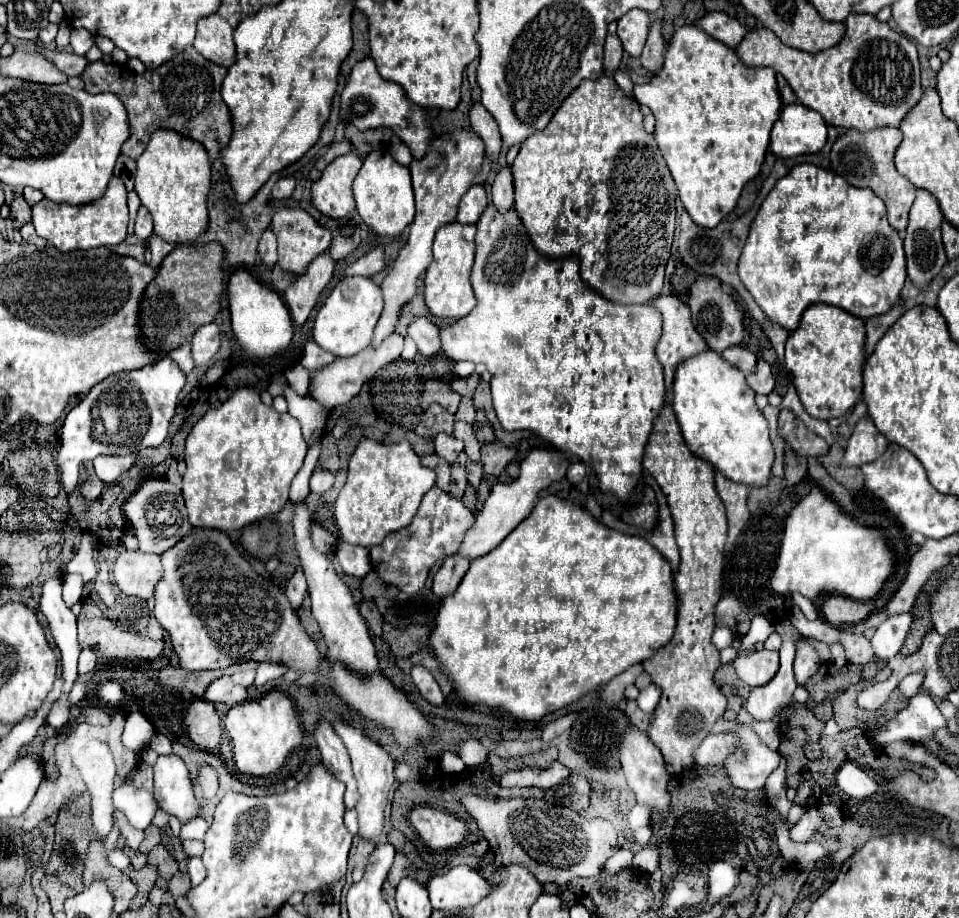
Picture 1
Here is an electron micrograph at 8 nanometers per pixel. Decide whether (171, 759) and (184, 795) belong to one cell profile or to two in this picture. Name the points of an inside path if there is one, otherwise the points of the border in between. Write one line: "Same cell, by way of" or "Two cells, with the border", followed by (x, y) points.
Same cell, by way of (178, 777)

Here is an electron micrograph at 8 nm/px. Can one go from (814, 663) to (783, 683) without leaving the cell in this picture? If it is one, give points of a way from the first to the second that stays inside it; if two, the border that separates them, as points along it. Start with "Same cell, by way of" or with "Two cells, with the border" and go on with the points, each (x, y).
Two cells, with the border (797, 685), (795, 674), (793, 671), (793, 663), (795, 660), (796, 642), (801, 638), (801, 636)

